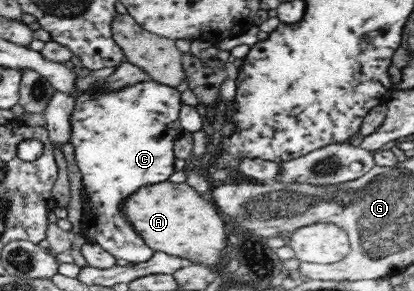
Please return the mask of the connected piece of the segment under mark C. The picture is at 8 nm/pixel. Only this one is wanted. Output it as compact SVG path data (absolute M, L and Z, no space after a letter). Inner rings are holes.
M104 79L94 81L90 88L74 96L74 107L70 114L70 141L74 148L74 161L82 173L81 181L85 188L85 201L83 205L84 227L82 235L85 243L98 244L116 259L128 261L128 265L144 263L152 259L154 250L148 247L144 240L124 221L124 216L118 203L128 197L132 191L144 185L154 185L166 181L174 173L173 146L184 131L180 123L180 109L182 109L181 93L177 87L170 87L146 80L134 85L126 85L122 89L103 91Z

